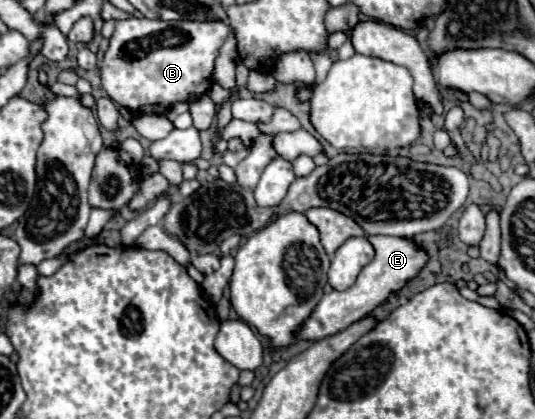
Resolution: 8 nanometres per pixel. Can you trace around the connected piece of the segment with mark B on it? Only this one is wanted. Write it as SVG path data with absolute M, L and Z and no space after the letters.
M146 18L118 20L110 38L110 46L100 62L102 88L112 102L128 108L132 114L166 114L174 102L190 102L210 90L214 60L228 36L228 28L230 26L226 22L164 22Z

